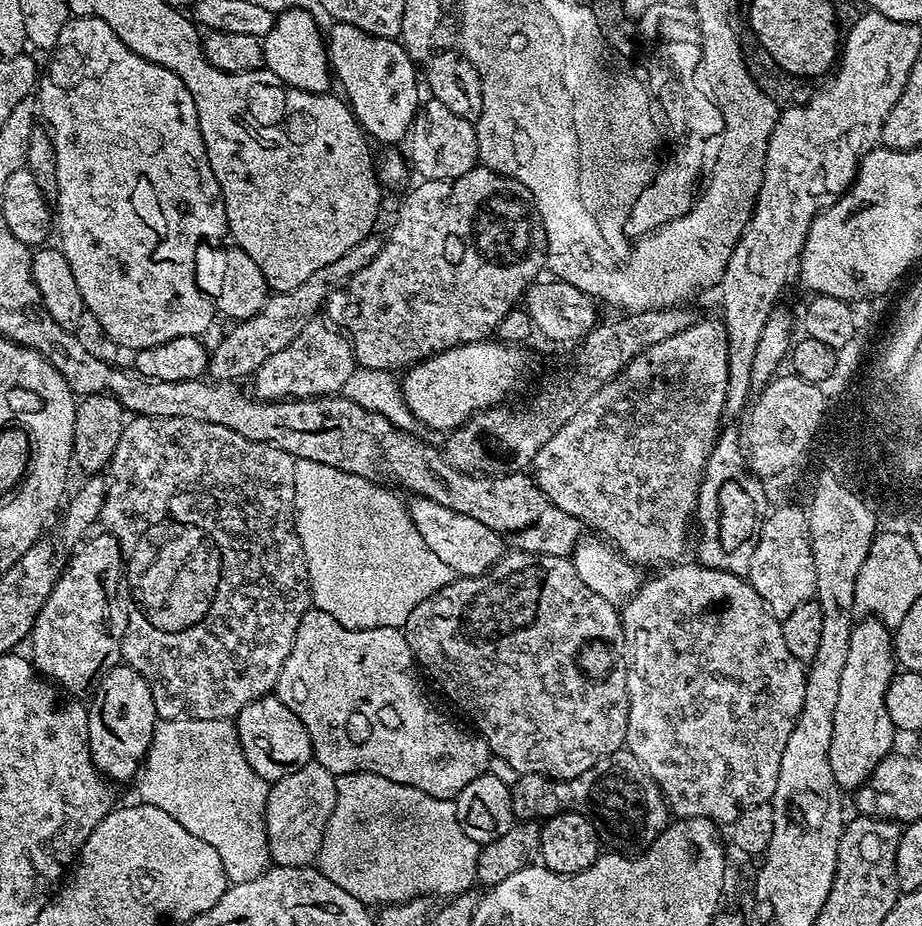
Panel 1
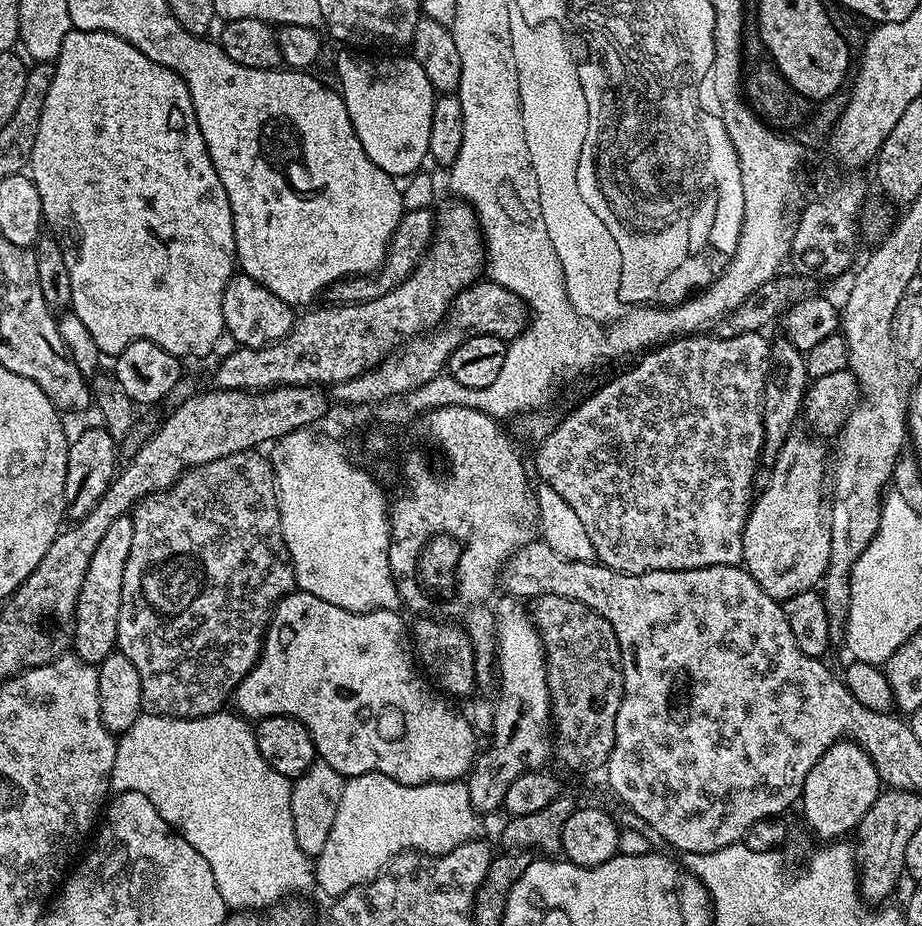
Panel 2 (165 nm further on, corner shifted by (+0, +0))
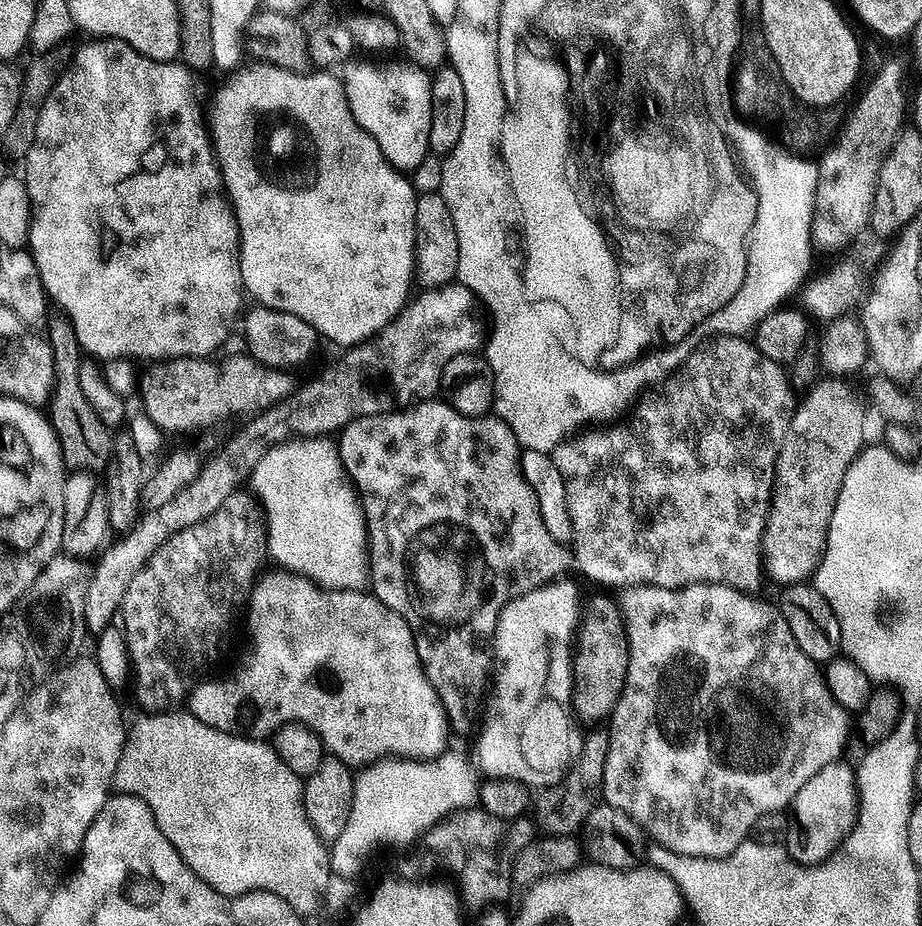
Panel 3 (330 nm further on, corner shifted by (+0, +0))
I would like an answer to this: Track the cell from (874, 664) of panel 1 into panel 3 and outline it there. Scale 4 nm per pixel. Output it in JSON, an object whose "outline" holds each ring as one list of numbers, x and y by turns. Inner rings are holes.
{"outline":[[844,763,828,764,818,770,818,774,814,774,814,778,810,778,810,782,798,790,796,799,790,805,795,827,796,824,800,827,800,845,796,848,795,859,801,865,811,866,823,862,843,844,856,824,856,815,860,813,860,792,856,788,853,765]]}

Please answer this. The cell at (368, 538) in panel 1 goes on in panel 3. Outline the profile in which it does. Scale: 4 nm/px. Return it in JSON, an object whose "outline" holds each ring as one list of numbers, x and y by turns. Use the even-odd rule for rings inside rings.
{"outline":[[302,436,299,438,293,438,288,440,285,444,276,444,273,448,268,451,267,454,261,458,258,463,256,463,255,468,252,470,252,475,250,477,250,484,253,484,256,487,256,496,255,499,258,501,260,499,260,504,264,507,264,512,262,519,266,525,266,539,268,541,268,554,269,557,274,561,277,560,279,567,281,569,296,572,299,576,305,576,307,580,313,580,315,584,320,585,322,588,331,588,334,592,359,592,361,590,367,589,370,584,370,569,368,567,368,523,364,520,364,509,360,506,360,497,355,488,352,486,352,481,348,479,345,470,344,470,344,463,340,461,340,450,335,439,329,438,328,436]]}

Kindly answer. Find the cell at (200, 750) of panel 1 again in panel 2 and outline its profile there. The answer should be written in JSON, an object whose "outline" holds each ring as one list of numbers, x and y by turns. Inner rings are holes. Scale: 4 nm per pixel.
{"outline":[[221,710,193,720,142,714,117,739,110,788,116,794,137,792,142,798,150,798,150,806,164,821,210,862,218,894,229,909,262,910,300,894,296,892,313,891,316,869,313,857,307,856,294,838,294,814,290,810,293,781,262,758,253,725,229,712]]}

